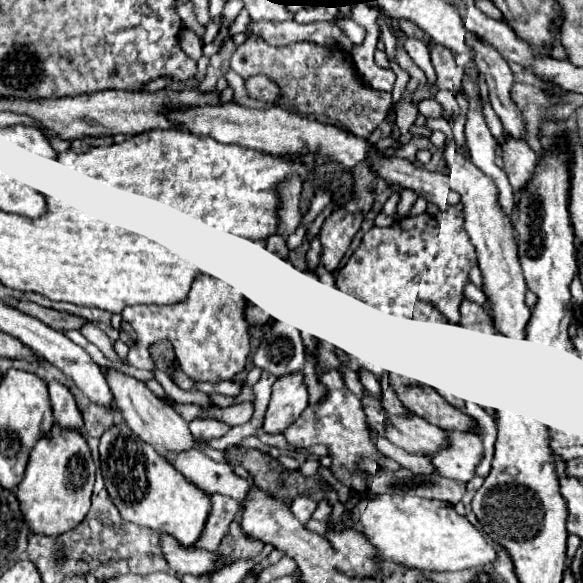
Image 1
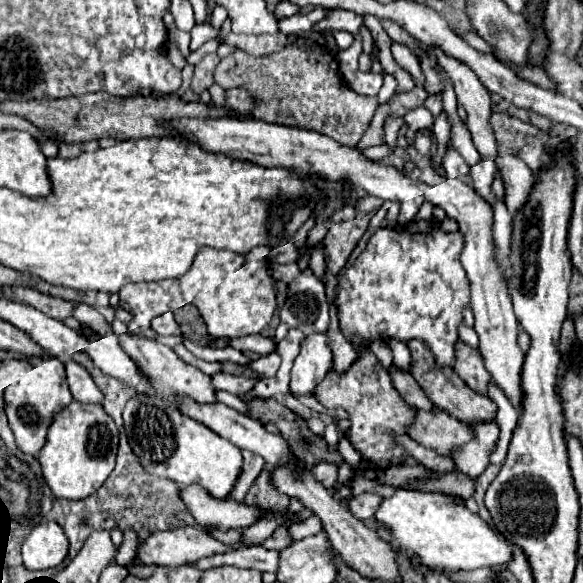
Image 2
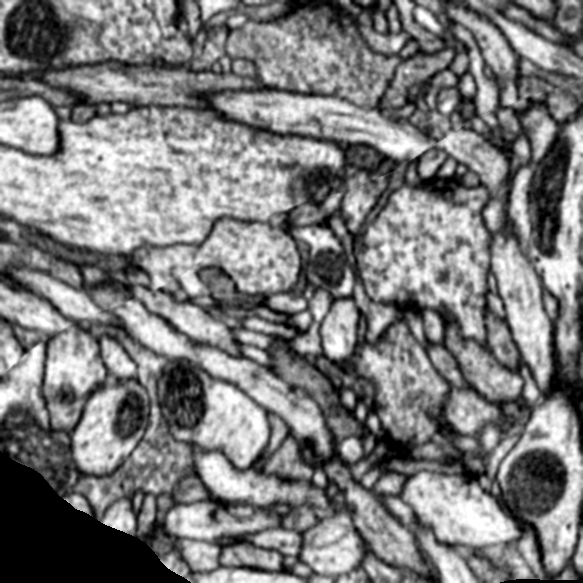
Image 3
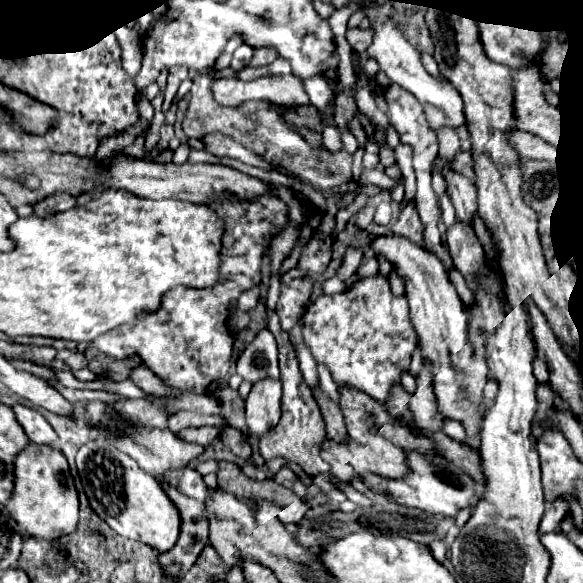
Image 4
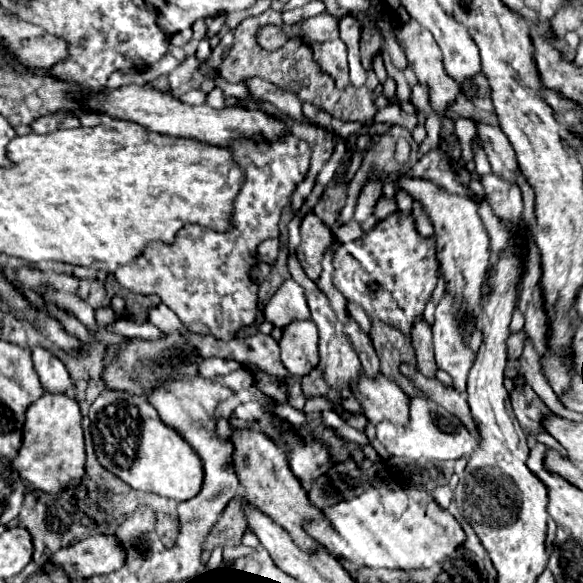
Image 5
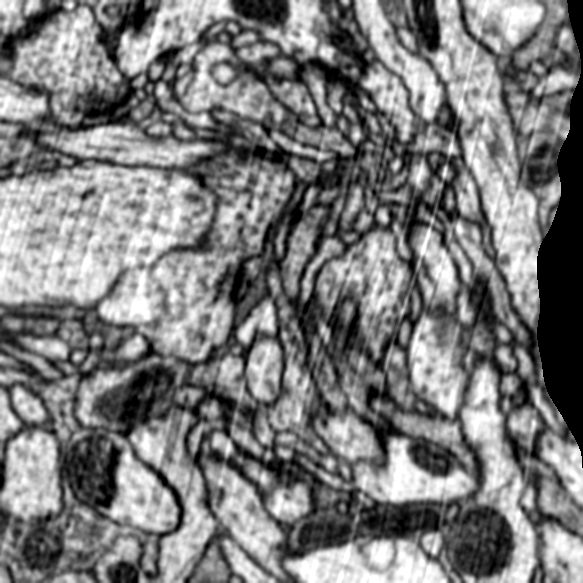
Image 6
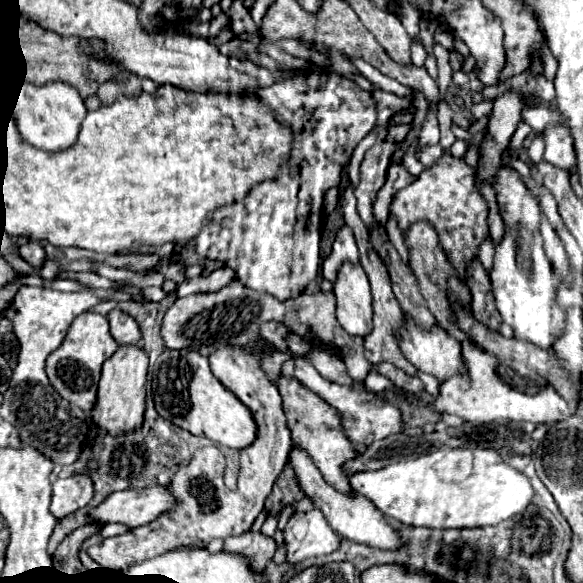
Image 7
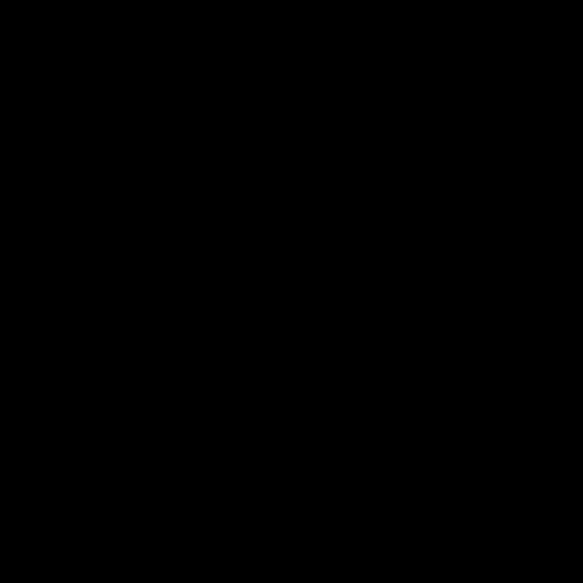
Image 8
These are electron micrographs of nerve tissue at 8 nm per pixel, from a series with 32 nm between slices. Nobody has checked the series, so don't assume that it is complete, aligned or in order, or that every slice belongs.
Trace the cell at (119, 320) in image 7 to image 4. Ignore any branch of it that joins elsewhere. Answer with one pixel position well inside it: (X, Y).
(37, 428)

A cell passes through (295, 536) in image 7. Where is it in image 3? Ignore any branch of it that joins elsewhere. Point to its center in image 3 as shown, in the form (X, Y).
(333, 547)

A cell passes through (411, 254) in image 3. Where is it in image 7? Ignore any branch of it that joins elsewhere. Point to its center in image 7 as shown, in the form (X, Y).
(446, 195)

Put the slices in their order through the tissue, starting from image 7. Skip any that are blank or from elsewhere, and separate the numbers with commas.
7, 6, 5, 4, 1, 2, 3

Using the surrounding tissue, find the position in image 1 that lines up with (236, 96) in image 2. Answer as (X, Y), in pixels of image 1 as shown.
(253, 84)

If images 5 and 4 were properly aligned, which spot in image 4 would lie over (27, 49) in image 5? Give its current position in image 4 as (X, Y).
(22, 119)

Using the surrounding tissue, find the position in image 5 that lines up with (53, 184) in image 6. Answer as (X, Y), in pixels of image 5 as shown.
(72, 144)

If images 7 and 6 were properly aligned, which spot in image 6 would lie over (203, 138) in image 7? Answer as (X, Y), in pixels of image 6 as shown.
(118, 203)

